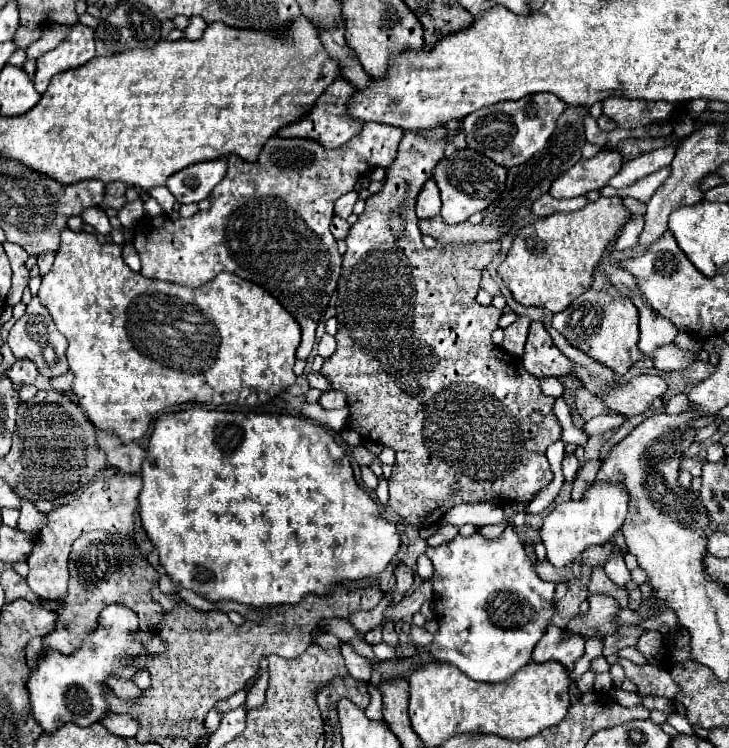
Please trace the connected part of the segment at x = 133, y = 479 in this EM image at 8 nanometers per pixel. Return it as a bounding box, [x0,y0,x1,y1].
[28,474,142,600]

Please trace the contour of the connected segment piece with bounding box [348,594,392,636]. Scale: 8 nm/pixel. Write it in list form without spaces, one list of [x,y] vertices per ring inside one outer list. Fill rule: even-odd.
[[[386,594],[382,600],[380,600],[380,604],[374,608],[374,610],[370,610],[370,612],[354,612],[354,614],[350,614],[350,618],[348,618],[348,622],[354,626],[354,630],[358,632],[358,636],[364,636],[372,626],[380,626],[382,624],[382,620],[384,620],[384,612],[386,612],[386,608],[388,608],[388,604],[390,604],[390,594]]]

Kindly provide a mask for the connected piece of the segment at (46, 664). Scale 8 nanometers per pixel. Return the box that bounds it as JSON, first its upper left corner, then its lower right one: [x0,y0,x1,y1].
[26,604,150,732]

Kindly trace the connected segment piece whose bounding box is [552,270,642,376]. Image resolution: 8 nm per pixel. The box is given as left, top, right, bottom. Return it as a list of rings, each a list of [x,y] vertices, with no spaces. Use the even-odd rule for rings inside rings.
[[[596,270],[592,276],[590,288],[578,296],[568,308],[554,314],[552,326],[576,348],[592,356],[594,360],[610,366],[616,374],[624,374],[640,356],[638,350],[638,308],[620,296],[606,278]]]

